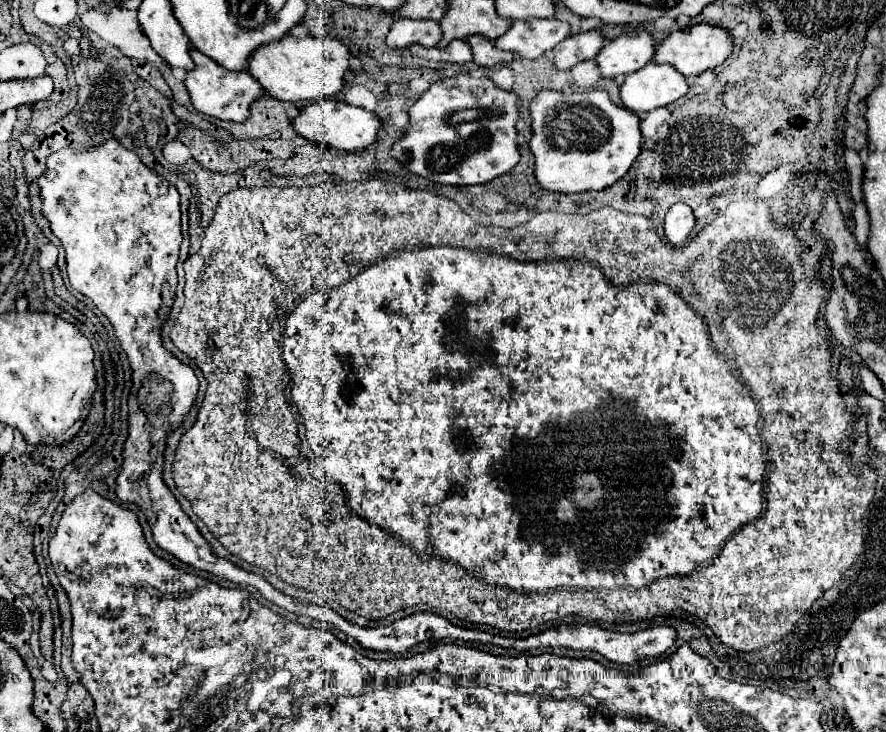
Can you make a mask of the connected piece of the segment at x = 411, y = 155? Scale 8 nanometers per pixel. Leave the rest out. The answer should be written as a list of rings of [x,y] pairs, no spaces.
[[[460,74],[434,82],[410,108],[410,124],[392,156],[408,170],[438,184],[470,186],[510,172],[518,160],[518,96],[498,88],[490,78]]]

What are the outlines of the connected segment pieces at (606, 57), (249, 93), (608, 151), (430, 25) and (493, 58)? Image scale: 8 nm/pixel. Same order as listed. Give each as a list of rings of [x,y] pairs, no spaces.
[[[632,30],[620,34],[616,40],[608,42],[596,56],[600,72],[604,78],[614,78],[618,74],[630,74],[644,68],[656,52],[656,42],[646,30]]]
[[[196,48],[190,50],[190,56],[194,60],[194,70],[188,72],[184,84],[190,92],[192,104],[198,112],[218,118],[218,120],[230,120],[230,122],[246,122],[250,118],[250,106],[266,94],[266,90],[260,86],[260,82],[248,74],[248,72],[232,72],[224,70],[224,66],[216,64],[212,58],[206,58]]]
[[[544,90],[532,100],[530,116],[534,130],[530,150],[536,156],[534,174],[538,184],[552,192],[604,190],[630,170],[642,150],[640,118],[616,106],[600,90],[570,96]]]
[[[398,18],[394,20],[386,42],[392,48],[408,48],[412,44],[422,44],[430,48],[430,46],[436,46],[440,38],[442,38],[442,30],[436,20]]]
[[[470,36],[468,44],[470,44],[472,52],[474,52],[474,62],[478,66],[496,66],[498,62],[506,64],[506,62],[512,60],[512,54],[504,52],[504,50],[498,50],[490,38]]]

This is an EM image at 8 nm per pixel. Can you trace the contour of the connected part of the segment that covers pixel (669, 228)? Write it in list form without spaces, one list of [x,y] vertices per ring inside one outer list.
[[[674,204],[668,212],[666,212],[666,220],[664,220],[664,230],[666,230],[666,238],[672,246],[678,246],[682,244],[688,234],[692,232],[694,228],[694,214],[692,214],[692,208],[688,204]]]

